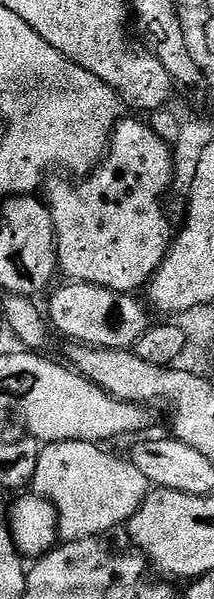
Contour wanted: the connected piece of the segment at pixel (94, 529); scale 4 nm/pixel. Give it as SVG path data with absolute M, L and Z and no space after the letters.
M53 442L44 445L39 451L37 470L30 489L51 502L55 516L59 519L58 541L65 543L103 536L106 530L114 526L122 527L141 508L152 484L126 457L118 458L102 445L94 442Z

